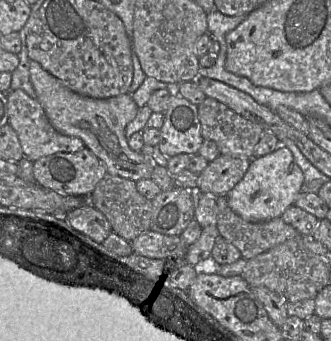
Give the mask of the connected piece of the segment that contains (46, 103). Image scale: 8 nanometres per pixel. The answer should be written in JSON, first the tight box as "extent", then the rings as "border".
{"extent":[29,60,153,182],"border":[[[31,60],[29,70],[36,99],[55,130],[63,135],[80,138],[85,147],[104,164],[108,174],[135,182],[151,178],[153,162],[141,152],[132,150],[126,137],[126,127],[139,110],[130,93],[110,98],[86,97],[67,88],[36,61]]]}

